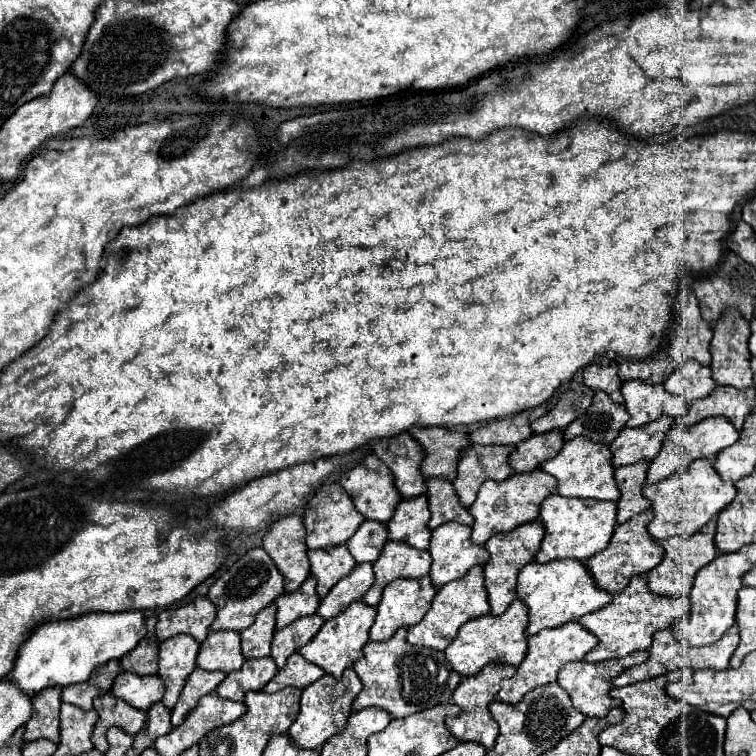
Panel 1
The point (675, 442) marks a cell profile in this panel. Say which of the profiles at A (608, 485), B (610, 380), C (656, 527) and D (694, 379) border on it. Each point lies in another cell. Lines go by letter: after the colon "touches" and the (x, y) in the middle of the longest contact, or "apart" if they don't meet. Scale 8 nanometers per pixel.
A: apart
B: apart
C: touches (680, 470)
D: apart

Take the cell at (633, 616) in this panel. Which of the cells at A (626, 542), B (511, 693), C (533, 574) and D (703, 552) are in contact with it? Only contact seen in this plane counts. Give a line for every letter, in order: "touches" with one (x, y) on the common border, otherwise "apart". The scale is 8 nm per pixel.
A: touches (628, 582)
B: touches (592, 633)
C: touches (597, 609)
D: touches (662, 595)

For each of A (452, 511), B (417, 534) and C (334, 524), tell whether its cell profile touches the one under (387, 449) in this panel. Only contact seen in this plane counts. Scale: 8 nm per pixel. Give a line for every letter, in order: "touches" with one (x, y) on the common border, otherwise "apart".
A: touches (426, 486)
B: touches (413, 497)
C: apart

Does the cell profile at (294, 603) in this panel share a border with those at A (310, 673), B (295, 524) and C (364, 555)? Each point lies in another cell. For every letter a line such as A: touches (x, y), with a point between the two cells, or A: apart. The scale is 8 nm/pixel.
A: apart
B: touches (298, 586)
C: apart

